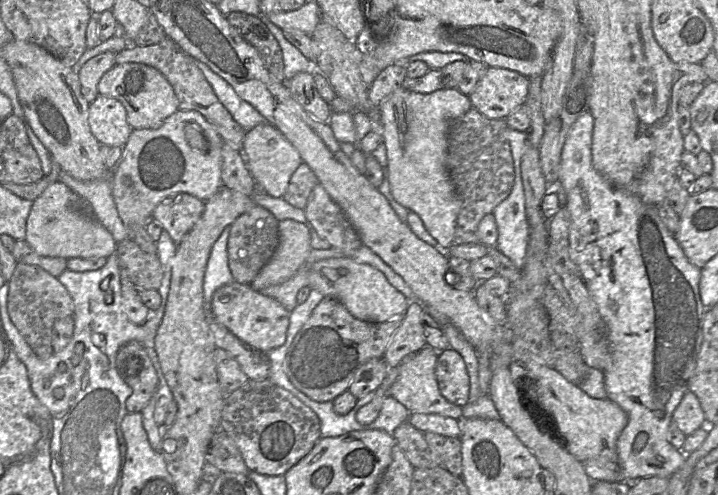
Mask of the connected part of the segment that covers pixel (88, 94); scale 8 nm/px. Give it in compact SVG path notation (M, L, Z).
M104 52L90 59L78 73L81 93L91 104L99 96L98 85L101 78L116 65L116 54Z

